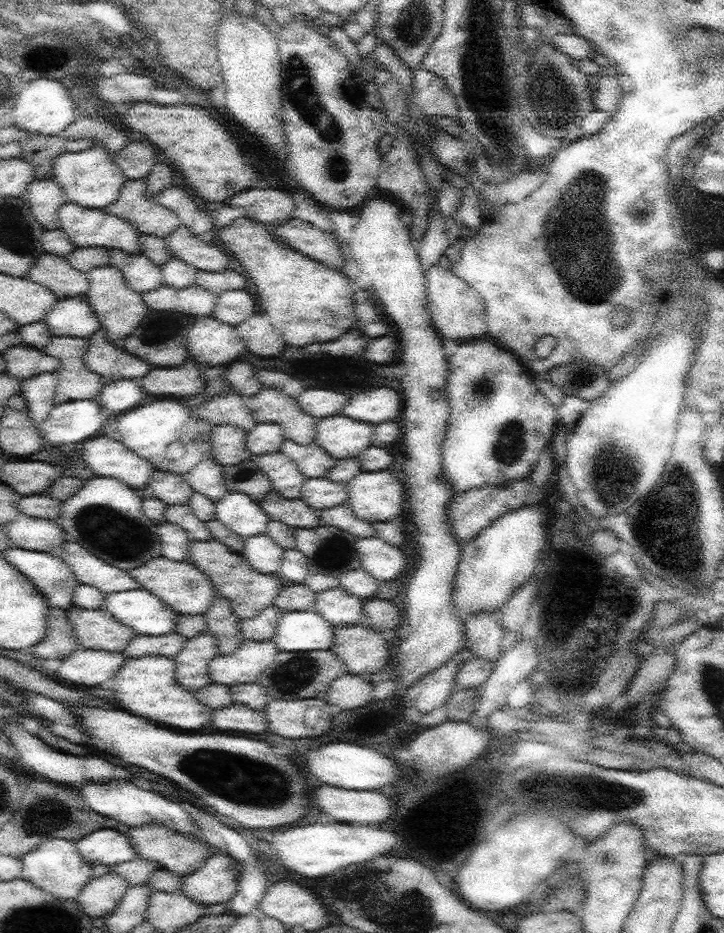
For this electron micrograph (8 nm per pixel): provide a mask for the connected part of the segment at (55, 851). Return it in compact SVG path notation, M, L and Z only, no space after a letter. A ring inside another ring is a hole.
M53 838L39 844L35 850L25 854L21 862L23 862L23 870L21 870L23 880L33 882L41 890L51 892L55 898L63 898L63 900L77 898L93 878L93 866L85 862L83 856L79 854L77 842L65 838Z

